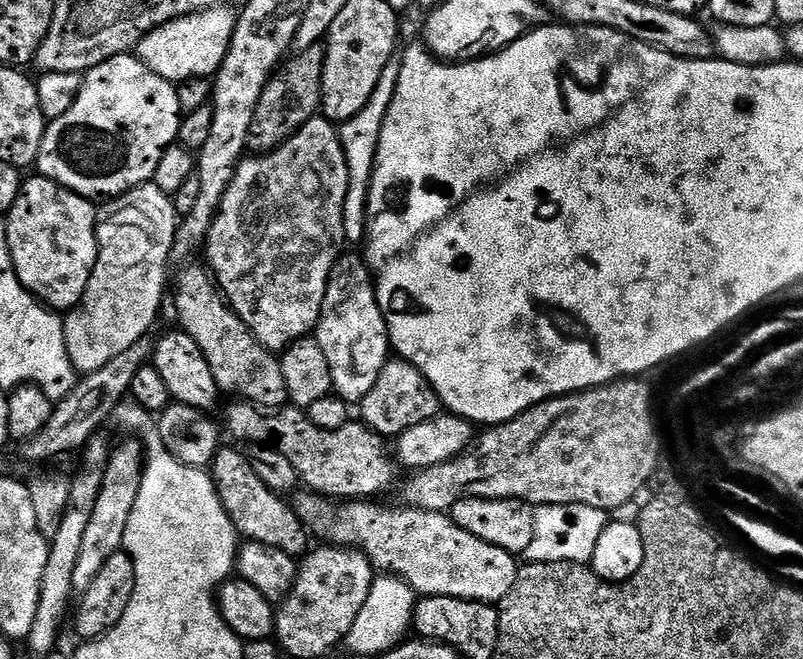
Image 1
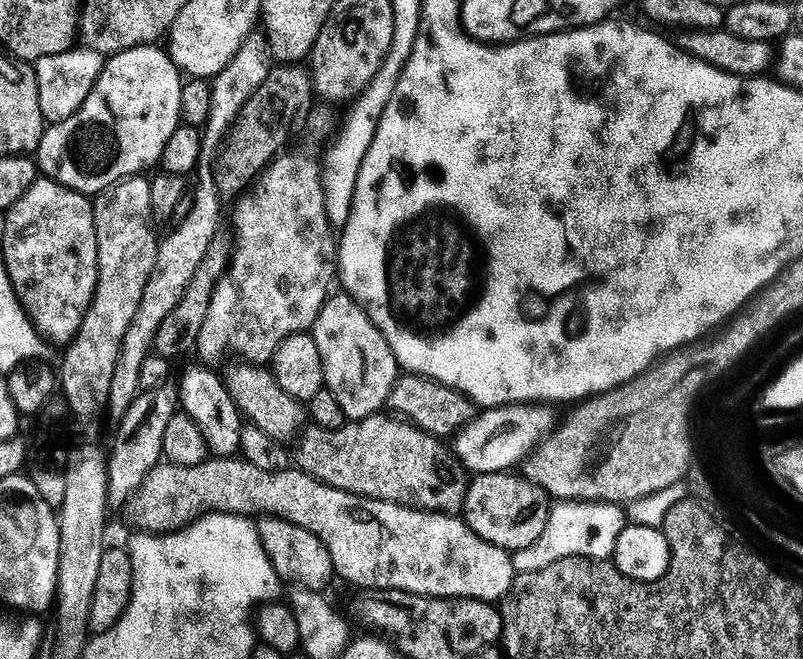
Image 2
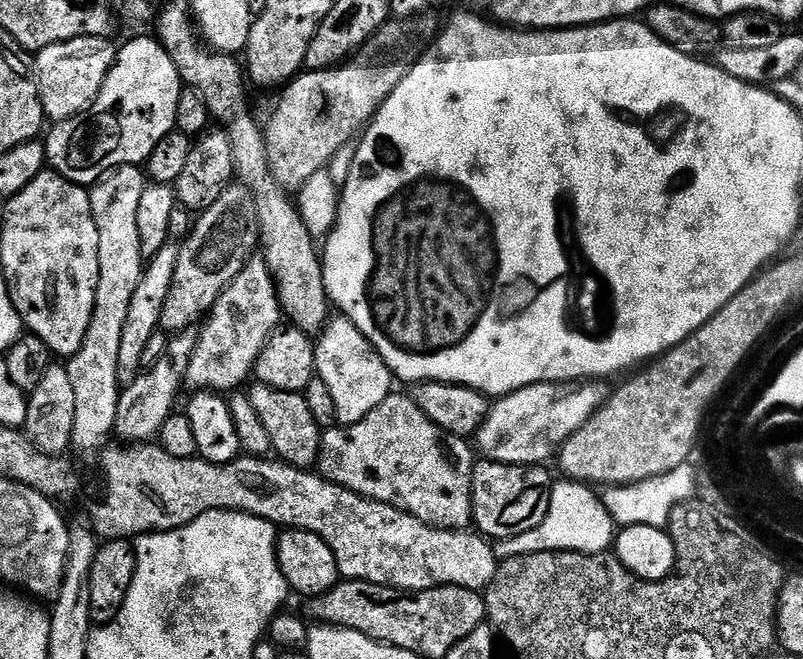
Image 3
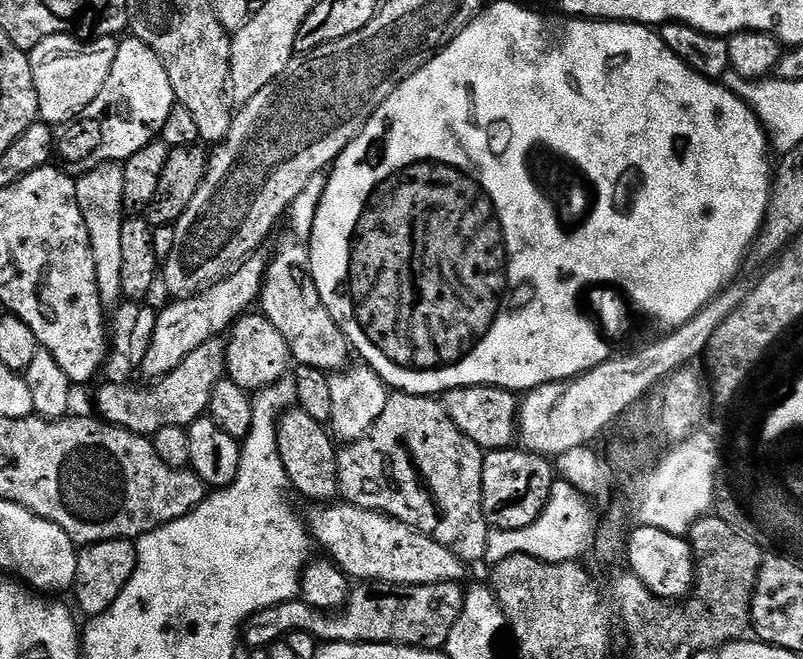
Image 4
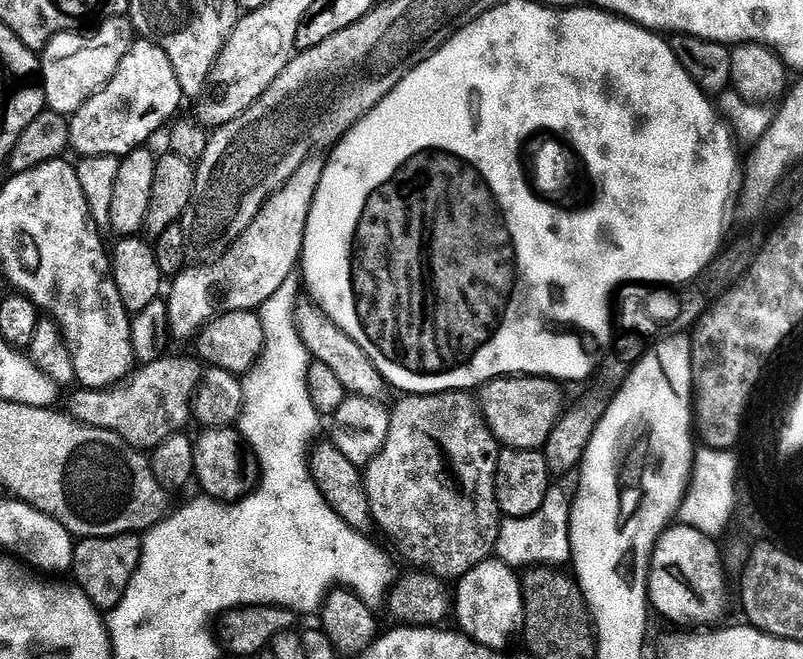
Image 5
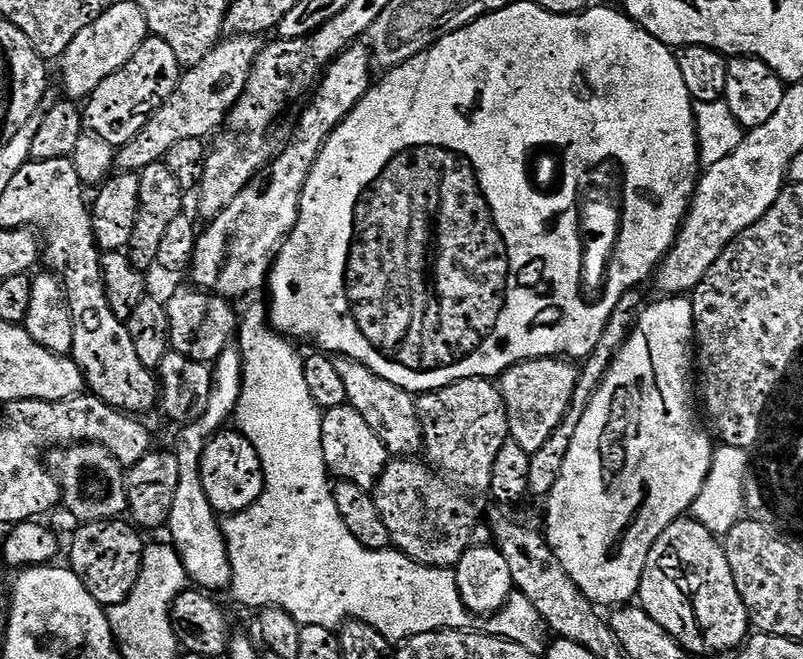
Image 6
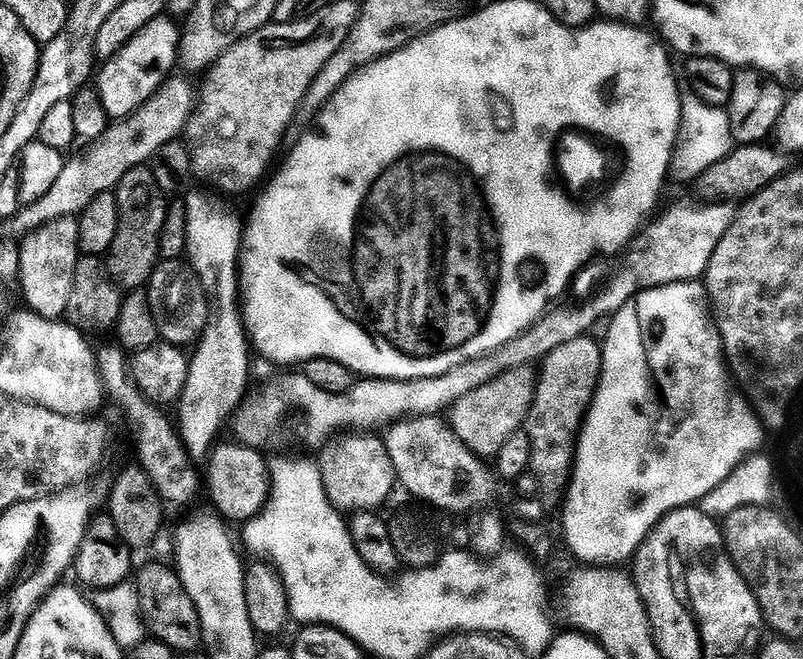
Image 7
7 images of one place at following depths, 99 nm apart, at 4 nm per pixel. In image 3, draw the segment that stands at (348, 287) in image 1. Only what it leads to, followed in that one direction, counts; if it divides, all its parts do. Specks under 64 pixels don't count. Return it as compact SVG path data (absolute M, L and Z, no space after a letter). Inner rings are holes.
M343 318L329 319L323 332L315 341L316 376L326 382L326 390L334 397L334 410L337 421L347 426L362 422L370 410L374 410L393 391L394 378L380 363L371 344L364 335L348 320Z

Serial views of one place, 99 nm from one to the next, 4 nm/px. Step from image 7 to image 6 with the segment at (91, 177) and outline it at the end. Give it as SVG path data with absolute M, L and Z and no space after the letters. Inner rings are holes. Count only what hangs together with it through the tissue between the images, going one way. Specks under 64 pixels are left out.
M233 35L217 43L210 54L202 58L202 62L191 65L181 75L175 90L165 96L159 107L145 119L136 136L119 145L115 153L115 167L121 173L139 174L151 163L163 161L167 151L181 140L203 141L207 138L220 122L225 121L226 115L236 104L261 47L261 41L255 35Z

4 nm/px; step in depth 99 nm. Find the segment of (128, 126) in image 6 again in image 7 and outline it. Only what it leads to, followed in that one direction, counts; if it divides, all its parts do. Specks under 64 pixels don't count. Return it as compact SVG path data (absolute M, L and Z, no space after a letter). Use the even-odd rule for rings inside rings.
M161 18L147 24L125 48L118 50L118 54L103 61L104 69L101 72L99 69L98 80L100 76L101 82L104 83L104 90L99 93L99 97L101 106L113 121L124 120L130 114L137 112L169 80L173 75L172 67L175 69L178 64L181 37L181 29L176 29L167 18Z

